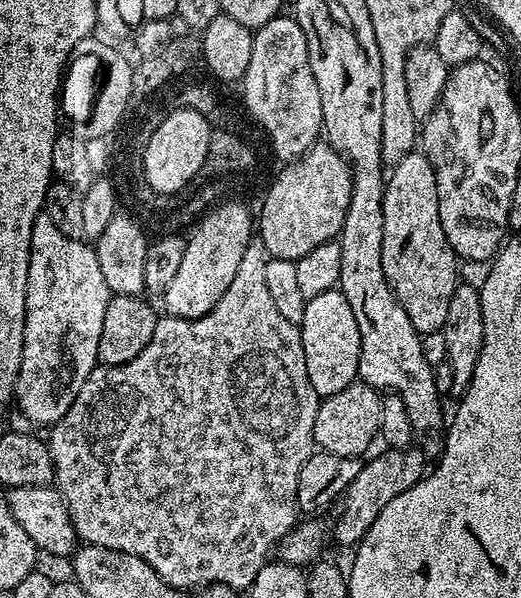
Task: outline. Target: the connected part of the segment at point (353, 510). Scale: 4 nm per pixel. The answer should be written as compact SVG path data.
M383 448L376 458L368 457L363 462L361 472L357 472L353 484L349 484L349 488L342 495L343 511L335 522L335 530L333 526L333 538L341 545L348 548L358 546L359 542L367 537L369 524L373 524L373 520L377 520L377 516L383 514L384 508L391 504L394 497L401 496L401 492L409 492L409 488L413 488L413 484L417 484L428 473L429 462L427 466L426 456L415 449Z

